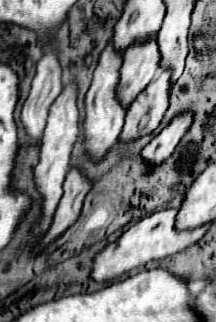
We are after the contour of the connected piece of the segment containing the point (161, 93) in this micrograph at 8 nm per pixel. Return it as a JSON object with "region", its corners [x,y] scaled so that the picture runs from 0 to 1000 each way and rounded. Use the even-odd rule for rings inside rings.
{"region":[[[741,227],[593,332],[583,382],[546,425],[556,444],[611,444],[667,419],[694,419],[750,376],[778,339],[787,258],[769,227]]]}

